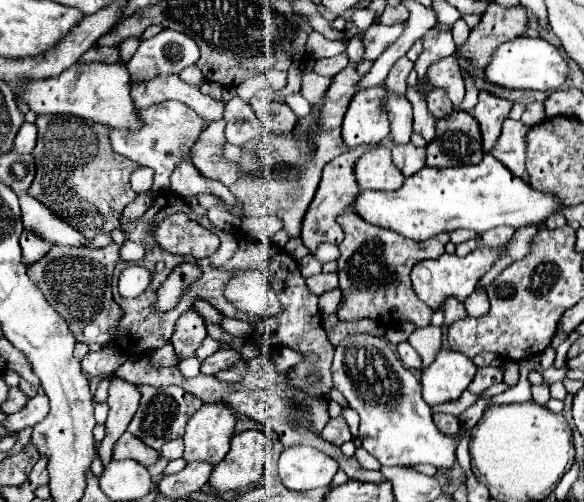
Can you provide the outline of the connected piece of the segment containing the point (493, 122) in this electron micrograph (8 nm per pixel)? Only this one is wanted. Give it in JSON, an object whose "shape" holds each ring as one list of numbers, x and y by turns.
{"shape":[[486,89,480,91,478,95,478,103,474,107,474,117,480,123,482,129,482,145,484,151,490,151,498,137,500,137,500,129,502,129,502,121,508,117,510,109,512,109,512,101,496,97,492,93,488,93]]}

